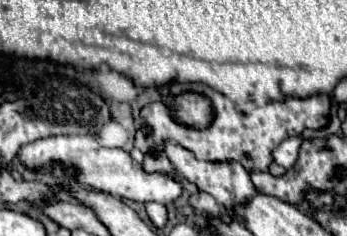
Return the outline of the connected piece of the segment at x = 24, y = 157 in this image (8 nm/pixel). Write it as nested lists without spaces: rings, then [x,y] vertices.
[[[57,135],[47,139],[37,139],[33,143],[27,143],[19,149],[19,161],[29,171],[47,171],[55,173],[59,167],[65,177],[75,179],[77,183],[83,183],[87,187],[99,189],[109,195],[119,195],[123,199],[131,201],[157,201],[163,205],[173,203],[181,195],[181,183],[161,175],[161,173],[145,173],[141,167],[133,167],[131,155],[123,149],[107,149],[99,147],[97,139],[91,135]]]

